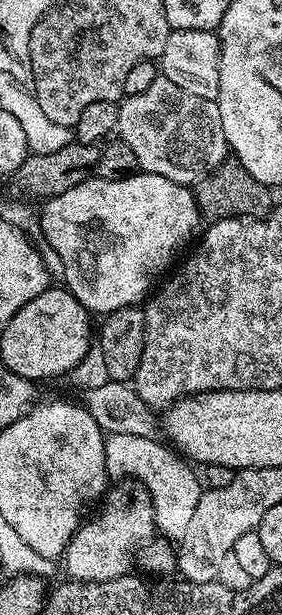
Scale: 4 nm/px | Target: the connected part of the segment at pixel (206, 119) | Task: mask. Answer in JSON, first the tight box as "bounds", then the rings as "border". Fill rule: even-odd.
{"bounds":[116,76,230,187],"border":[[[158,76],[145,91],[122,97],[117,111],[119,120],[116,137],[125,142],[131,152],[135,152],[137,165],[144,173],[167,176],[167,180],[175,180],[175,184],[192,187],[199,179],[219,168],[230,153],[227,140],[223,136],[223,120],[219,120],[216,101],[203,96],[191,96],[191,92],[183,92],[179,84],[171,84],[171,80],[163,76]]]}

